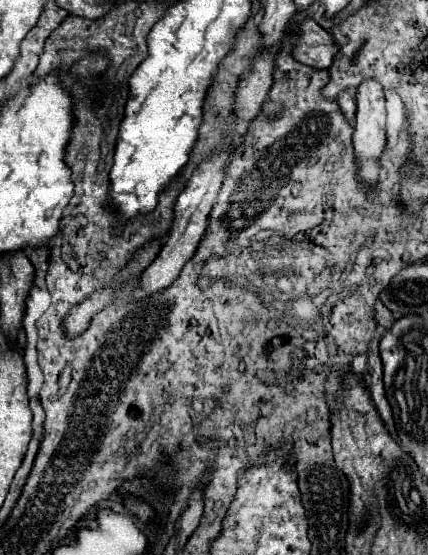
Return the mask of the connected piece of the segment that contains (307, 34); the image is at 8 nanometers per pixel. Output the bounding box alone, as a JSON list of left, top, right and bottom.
[293,19,337,69]

